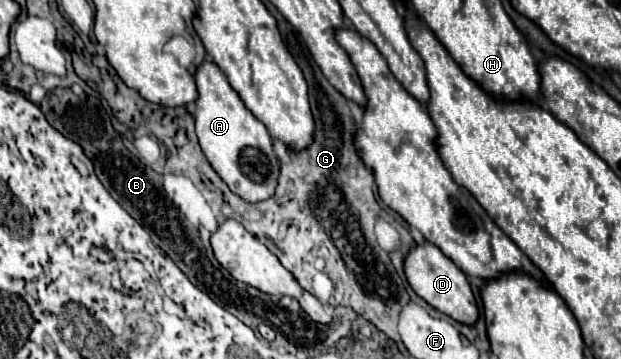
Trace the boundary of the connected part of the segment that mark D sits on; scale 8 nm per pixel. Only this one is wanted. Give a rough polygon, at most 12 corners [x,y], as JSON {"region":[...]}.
{"region":[[431,242],[403,260],[409,286],[461,324],[479,308],[467,276]]}

